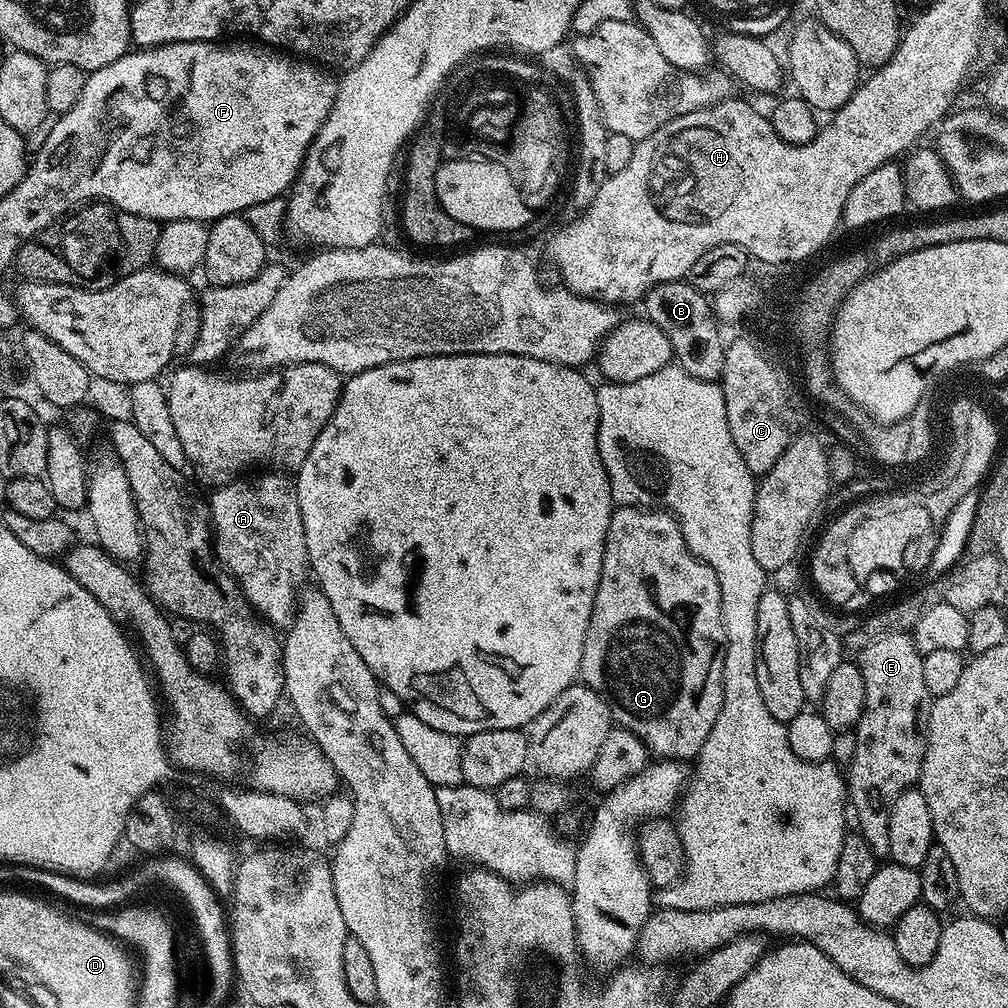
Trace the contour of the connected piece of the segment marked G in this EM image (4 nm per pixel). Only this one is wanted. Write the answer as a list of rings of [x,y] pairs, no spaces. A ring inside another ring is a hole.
[[[617,507],[613,511],[610,526],[606,530],[602,570],[600,571],[594,606],[590,614],[590,626],[586,630],[586,642],[582,646],[579,679],[608,701],[613,721],[619,727],[638,734],[638,738],[642,738],[642,742],[653,757],[681,762],[695,761],[699,757],[710,730],[714,730],[714,718],[718,718],[724,701],[724,650],[726,645],[724,642],[723,609],[722,590],[714,570],[709,564],[699,560],[684,545],[680,523],[676,521],[676,517],[671,512],[621,507]]]

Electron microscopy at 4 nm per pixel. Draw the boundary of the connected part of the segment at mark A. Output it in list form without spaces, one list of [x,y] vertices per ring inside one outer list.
[[[268,470],[232,480],[215,489],[211,496],[210,519],[217,560],[236,579],[257,616],[273,629],[287,629],[298,615],[298,597],[305,587],[304,579],[310,576],[295,479],[279,470]]]

